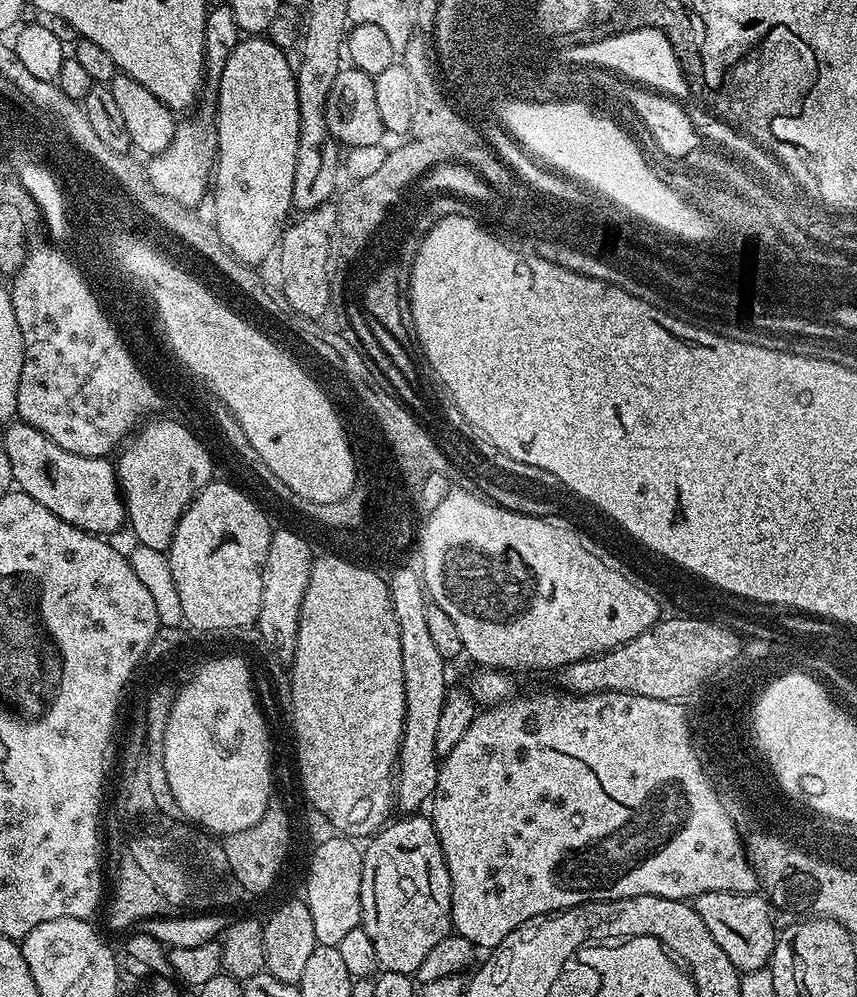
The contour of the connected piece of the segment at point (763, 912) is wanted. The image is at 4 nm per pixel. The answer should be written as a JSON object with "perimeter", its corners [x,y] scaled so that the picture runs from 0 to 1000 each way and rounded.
{"perimeter":[[[825,895],[811,899],[805,909],[814,921],[819,921],[847,961],[856,965],[860,975],[879,975],[900,968],[907,940],[904,925],[896,922],[895,911],[887,903],[872,900],[867,895]]]}

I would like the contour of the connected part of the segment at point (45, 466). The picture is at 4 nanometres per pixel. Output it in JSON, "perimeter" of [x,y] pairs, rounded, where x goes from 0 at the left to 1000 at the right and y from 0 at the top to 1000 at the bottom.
{"perimeter":[[[14,423],[2,437],[2,443],[7,447],[7,459],[12,459],[12,471],[14,472],[14,484],[22,492],[34,495],[65,516],[74,523],[82,524],[89,530],[93,530],[109,537],[130,538],[128,536],[146,527],[148,514],[145,510],[140,483],[135,480],[135,471],[130,460],[119,457],[92,457],[82,455],[82,451],[72,451],[68,443],[58,443],[49,431],[40,431],[40,427],[27,423]]]}

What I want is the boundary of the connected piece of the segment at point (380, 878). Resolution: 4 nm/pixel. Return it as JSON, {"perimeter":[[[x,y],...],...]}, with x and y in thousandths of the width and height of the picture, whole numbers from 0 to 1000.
{"perimeter":[[[495,816],[466,820],[443,831],[421,854],[420,926],[449,974],[482,978],[504,950],[526,938],[527,890],[503,821]]]}

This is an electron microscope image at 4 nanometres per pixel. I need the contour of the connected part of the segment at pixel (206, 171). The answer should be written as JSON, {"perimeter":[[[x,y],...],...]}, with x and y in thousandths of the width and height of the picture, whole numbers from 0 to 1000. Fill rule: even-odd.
{"perimeter":[[[246,103],[232,105],[233,113],[221,120],[211,119],[203,130],[198,146],[172,161],[170,168],[180,190],[194,199],[201,199],[228,210],[245,193],[245,178],[252,163],[252,126]]]}

